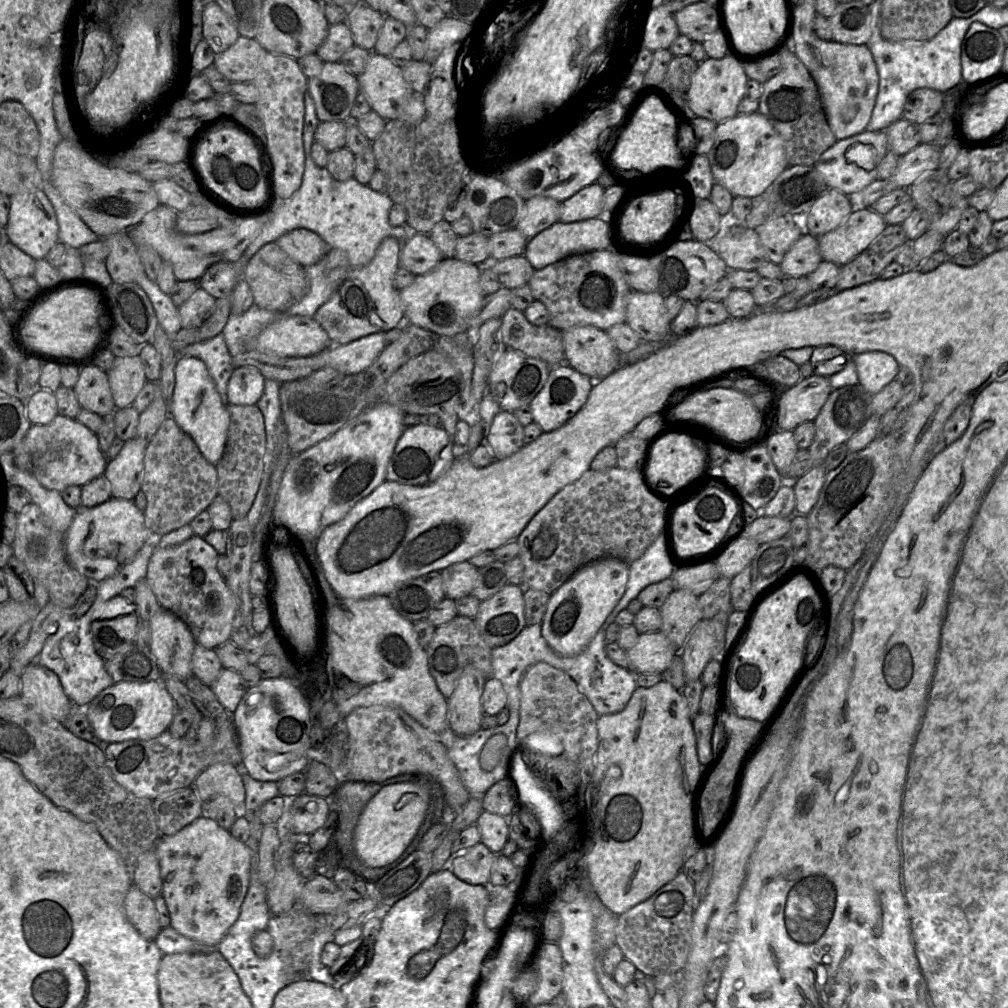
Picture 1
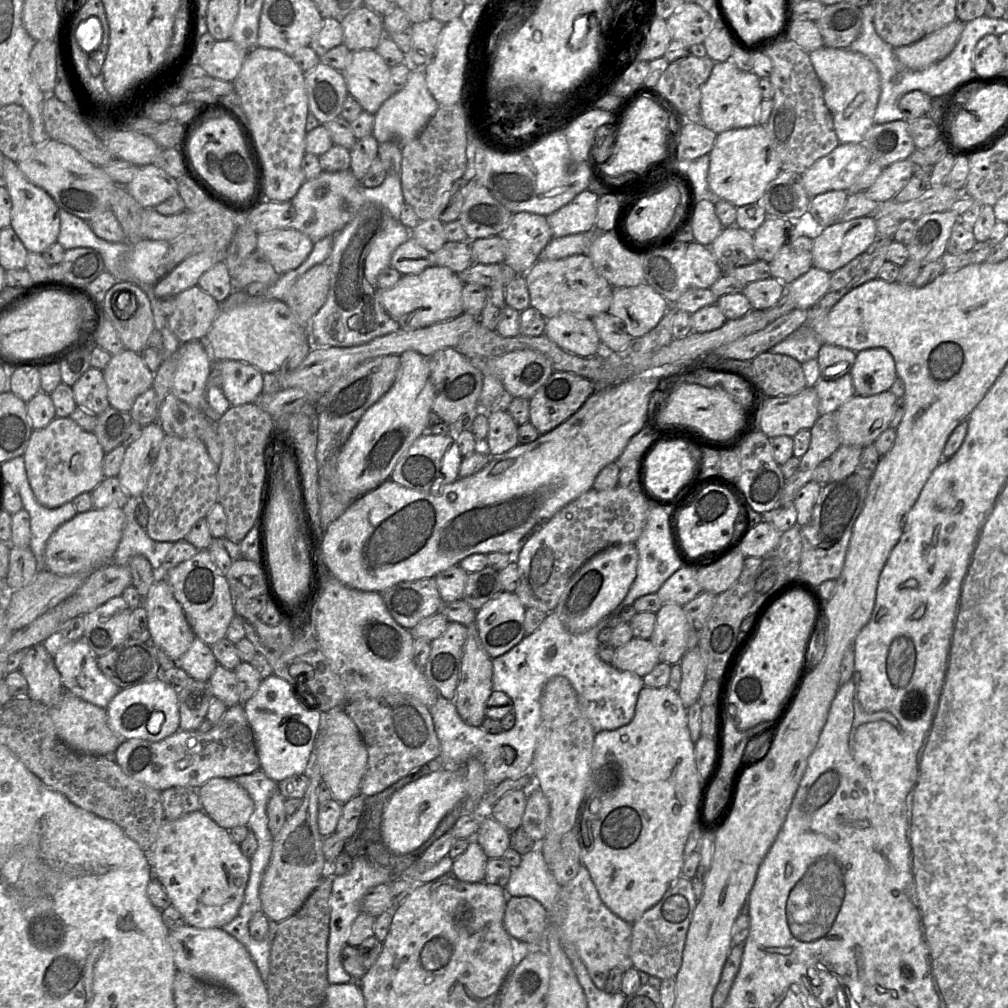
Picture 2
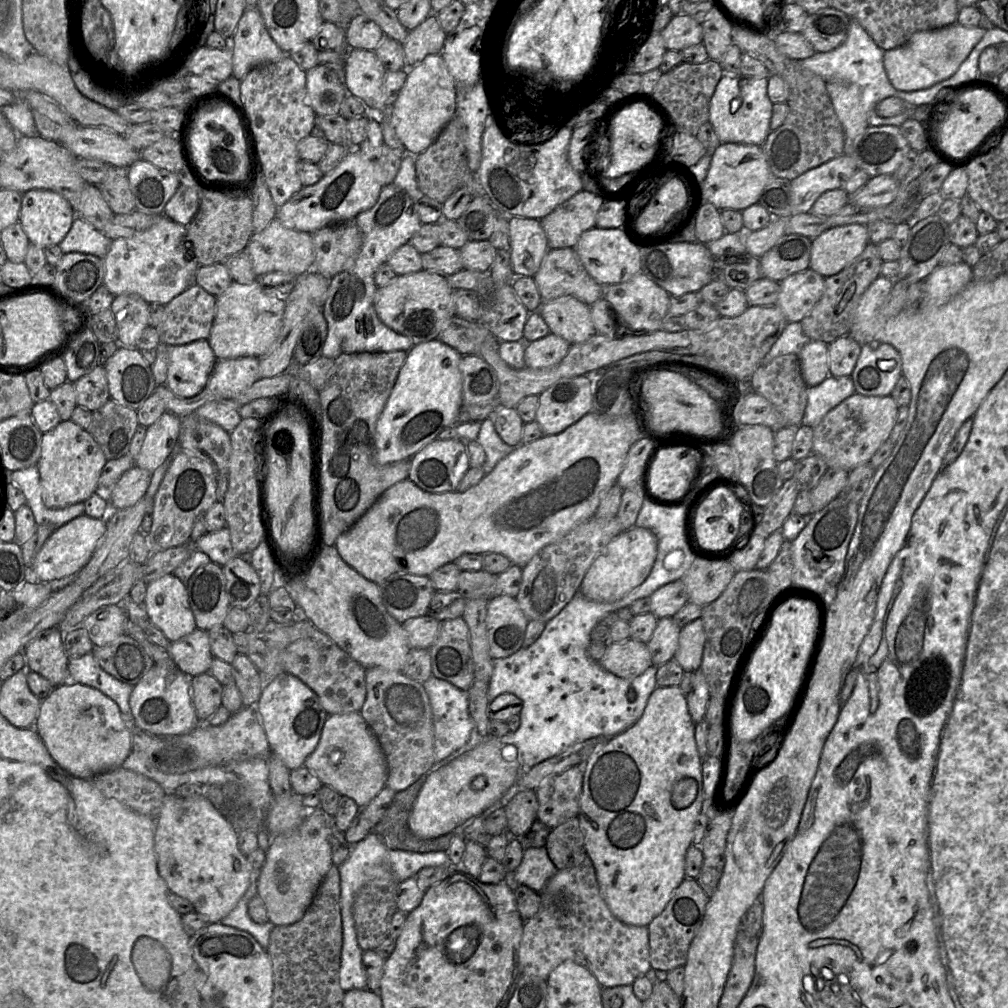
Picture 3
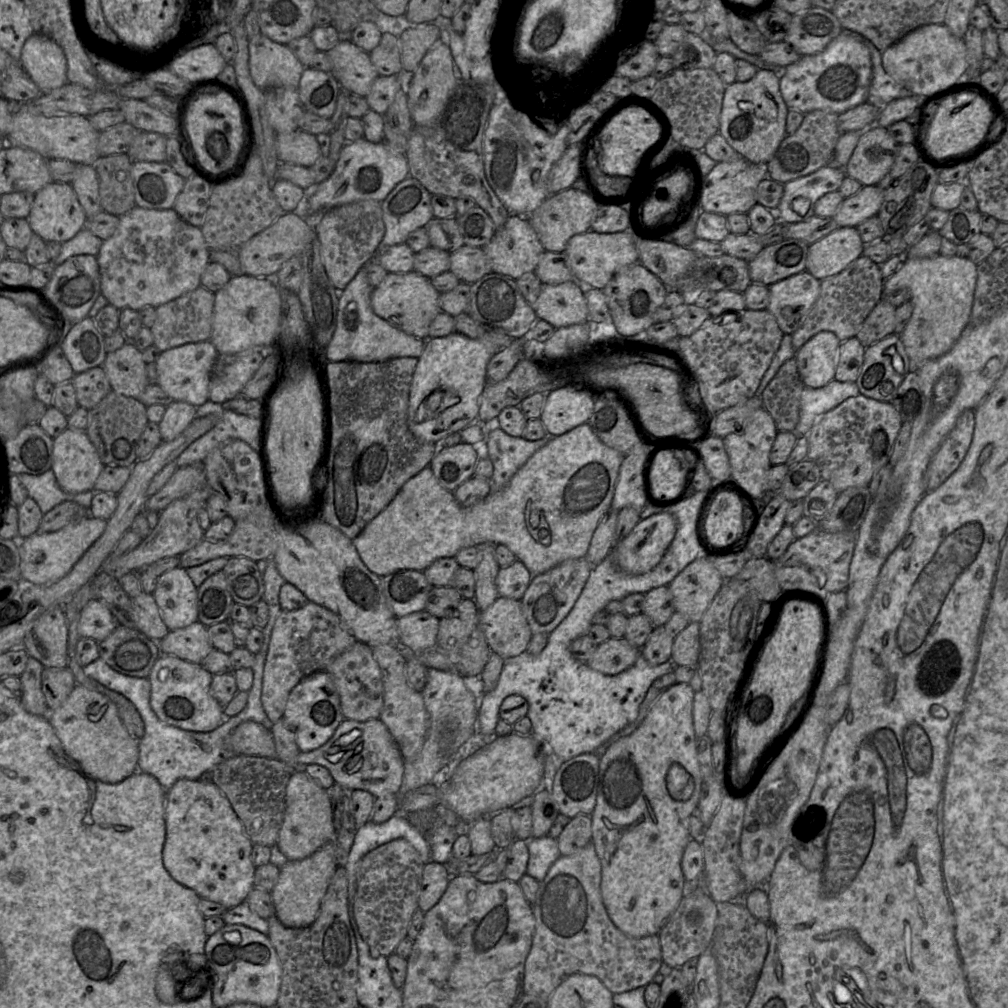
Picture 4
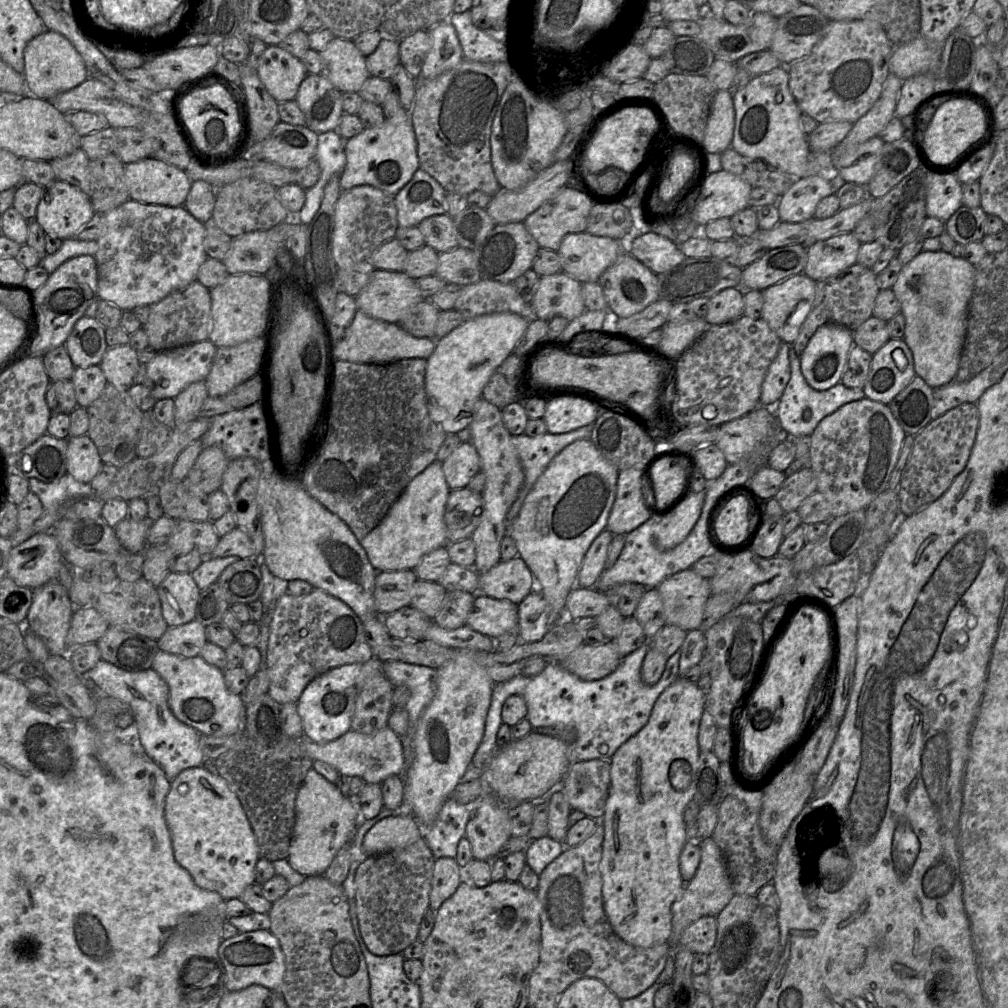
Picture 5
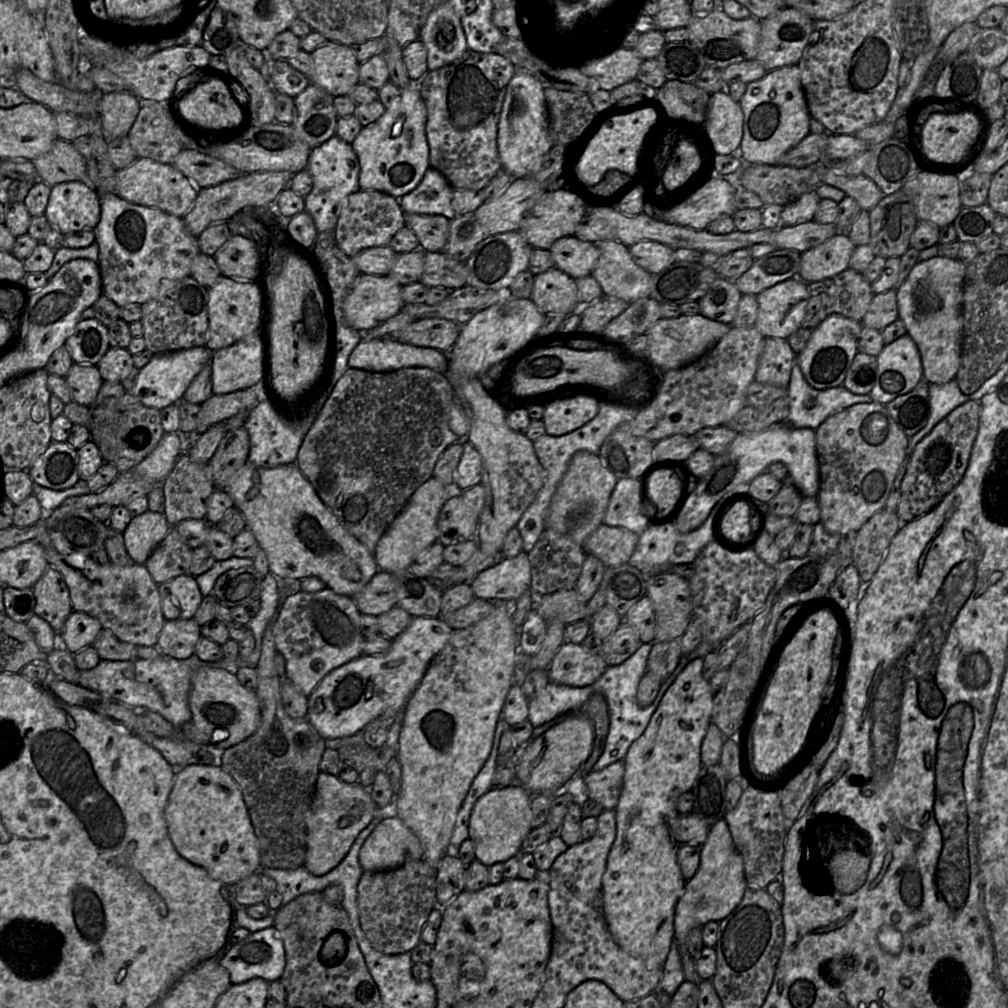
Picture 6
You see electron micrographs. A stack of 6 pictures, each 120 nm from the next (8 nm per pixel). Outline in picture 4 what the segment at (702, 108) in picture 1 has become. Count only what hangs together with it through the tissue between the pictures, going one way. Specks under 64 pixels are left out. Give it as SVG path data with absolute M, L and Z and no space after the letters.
M758 69L753 78L746 82L735 81L726 85L719 120L719 133L728 144L746 160L765 166L776 153L780 143L787 136L787 107L779 88L779 74L772 70Z

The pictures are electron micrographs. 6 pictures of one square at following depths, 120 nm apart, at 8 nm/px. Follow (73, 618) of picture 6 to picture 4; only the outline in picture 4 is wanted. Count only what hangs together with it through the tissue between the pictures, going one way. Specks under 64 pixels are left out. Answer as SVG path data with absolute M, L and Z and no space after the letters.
M99 599L90 600L80 611L77 632L81 637L101 642L117 627L111 611Z

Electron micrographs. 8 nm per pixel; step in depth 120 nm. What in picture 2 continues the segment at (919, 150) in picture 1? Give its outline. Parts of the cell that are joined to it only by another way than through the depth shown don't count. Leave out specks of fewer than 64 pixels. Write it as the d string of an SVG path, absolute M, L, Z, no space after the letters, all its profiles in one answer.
M909 159L897 161L883 169L866 194L878 204L890 201L907 185L913 175L913 168Z

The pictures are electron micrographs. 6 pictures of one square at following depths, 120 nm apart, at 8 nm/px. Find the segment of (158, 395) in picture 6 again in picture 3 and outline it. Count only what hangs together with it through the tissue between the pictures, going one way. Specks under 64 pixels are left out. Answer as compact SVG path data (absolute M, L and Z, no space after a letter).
M208 340L169 346L165 385L177 397L192 398L207 386L216 361Z

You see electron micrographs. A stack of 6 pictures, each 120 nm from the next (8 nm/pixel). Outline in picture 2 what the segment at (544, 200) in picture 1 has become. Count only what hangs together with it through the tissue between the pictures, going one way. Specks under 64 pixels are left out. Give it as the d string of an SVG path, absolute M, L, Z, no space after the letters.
M530 212L514 213L508 227L500 234L507 242L507 264L517 275L525 275L540 258L540 253L550 242L552 231L547 216Z

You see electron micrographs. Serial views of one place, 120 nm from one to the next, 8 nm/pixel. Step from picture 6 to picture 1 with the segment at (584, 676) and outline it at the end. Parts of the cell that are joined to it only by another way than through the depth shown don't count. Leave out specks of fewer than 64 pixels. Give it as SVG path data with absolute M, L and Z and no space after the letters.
M663 631L640 634L635 646L627 651L629 669L634 673L663 673L677 653Z

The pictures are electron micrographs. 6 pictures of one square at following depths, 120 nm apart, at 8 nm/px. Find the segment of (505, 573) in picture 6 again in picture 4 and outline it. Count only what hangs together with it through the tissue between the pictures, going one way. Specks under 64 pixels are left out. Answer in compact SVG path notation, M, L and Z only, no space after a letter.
M520 560L506 568L500 568L496 577L496 586L501 597L521 600L533 576Z

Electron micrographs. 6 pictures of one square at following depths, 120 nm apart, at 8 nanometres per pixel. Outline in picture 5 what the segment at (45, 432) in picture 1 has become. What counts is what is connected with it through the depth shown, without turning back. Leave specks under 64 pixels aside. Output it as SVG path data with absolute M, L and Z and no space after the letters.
M88 435L67 439L67 473L75 480L89 483L102 467L97 447Z

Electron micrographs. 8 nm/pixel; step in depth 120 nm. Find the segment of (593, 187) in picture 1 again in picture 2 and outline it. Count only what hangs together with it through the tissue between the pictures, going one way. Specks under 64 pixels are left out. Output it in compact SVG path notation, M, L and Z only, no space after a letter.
M584 190L571 202L547 216L552 237L577 233L592 233L596 226L597 207L600 196Z

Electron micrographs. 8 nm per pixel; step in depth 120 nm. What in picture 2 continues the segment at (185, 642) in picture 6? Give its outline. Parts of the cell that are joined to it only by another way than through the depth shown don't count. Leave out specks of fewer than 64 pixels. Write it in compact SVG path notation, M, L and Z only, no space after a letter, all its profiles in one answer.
M196 637L187 652L176 661L191 678L207 682L218 666L211 646Z

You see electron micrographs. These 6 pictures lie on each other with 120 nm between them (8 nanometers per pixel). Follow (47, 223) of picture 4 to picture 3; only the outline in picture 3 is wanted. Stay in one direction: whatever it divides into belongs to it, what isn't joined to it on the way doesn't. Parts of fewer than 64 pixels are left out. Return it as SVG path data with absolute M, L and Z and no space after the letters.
M32 189L22 194L18 222L33 245L43 249L59 245L75 217L70 203L55 191Z

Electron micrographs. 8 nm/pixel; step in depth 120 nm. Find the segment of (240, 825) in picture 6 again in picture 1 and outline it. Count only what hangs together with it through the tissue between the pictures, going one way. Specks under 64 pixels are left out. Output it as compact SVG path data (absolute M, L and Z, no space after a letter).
M200 816L171 836L161 836L156 846L170 926L181 935L217 948L237 920L248 892L251 849L211 818Z

